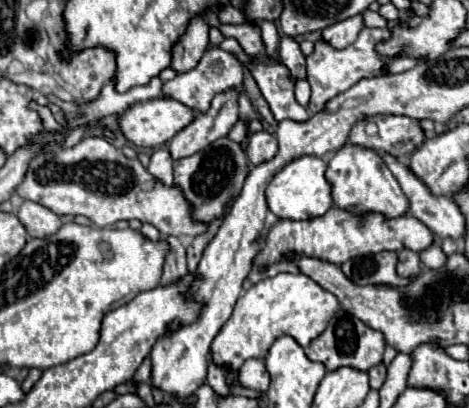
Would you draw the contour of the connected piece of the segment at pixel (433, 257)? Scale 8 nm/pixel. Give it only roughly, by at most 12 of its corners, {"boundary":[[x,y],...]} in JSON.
{"boundary":[[440,240],[420,252],[426,268],[440,268],[448,258],[440,248]]}

